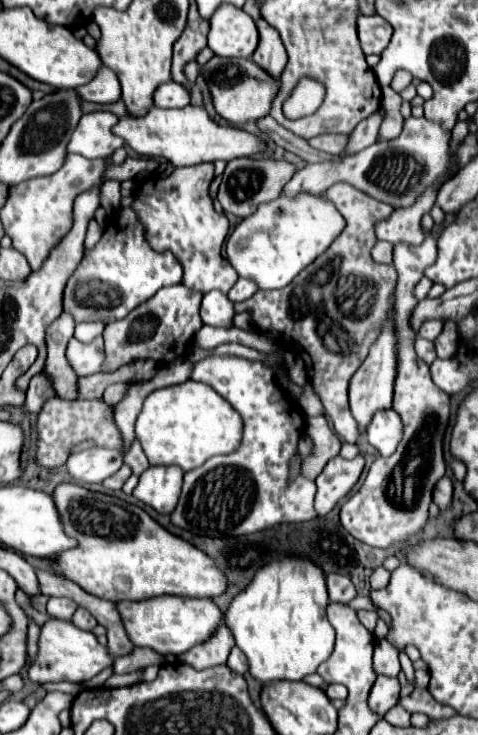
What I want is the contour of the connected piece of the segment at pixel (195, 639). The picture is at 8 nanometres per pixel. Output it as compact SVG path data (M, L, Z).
M157 596L155 600L139 600L139 602L123 600L123 602L117 602L115 606L117 606L121 624L129 636L129 640L135 646L145 646L159 654L183 654L189 648L193 648L195 644L205 642L215 632L215 628L223 622L223 612L211 600L191 600L187 596Z

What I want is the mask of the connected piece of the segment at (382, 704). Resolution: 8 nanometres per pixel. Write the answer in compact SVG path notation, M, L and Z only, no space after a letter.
M383 674L377 676L369 694L369 708L383 716L397 704L397 700L399 700L399 680Z

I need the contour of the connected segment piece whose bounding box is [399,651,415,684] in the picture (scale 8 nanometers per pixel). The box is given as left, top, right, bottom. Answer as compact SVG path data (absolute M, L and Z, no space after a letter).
M404 651L399 653L399 660L400 660L402 671L405 673L409 682L414 684L415 670L413 668L413 662L410 660L410 658L407 656L407 654Z

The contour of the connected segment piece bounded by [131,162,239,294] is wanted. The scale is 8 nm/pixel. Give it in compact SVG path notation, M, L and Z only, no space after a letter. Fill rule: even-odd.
M197 164L187 168L175 168L169 176L149 174L137 180L133 192L133 204L139 222L145 228L145 238L155 252L173 252L183 266L183 284L191 290L207 294L219 290L227 294L239 276L231 268L229 260L221 256L225 236L229 232L229 220L213 208L209 198L209 184L213 180L213 164Z

